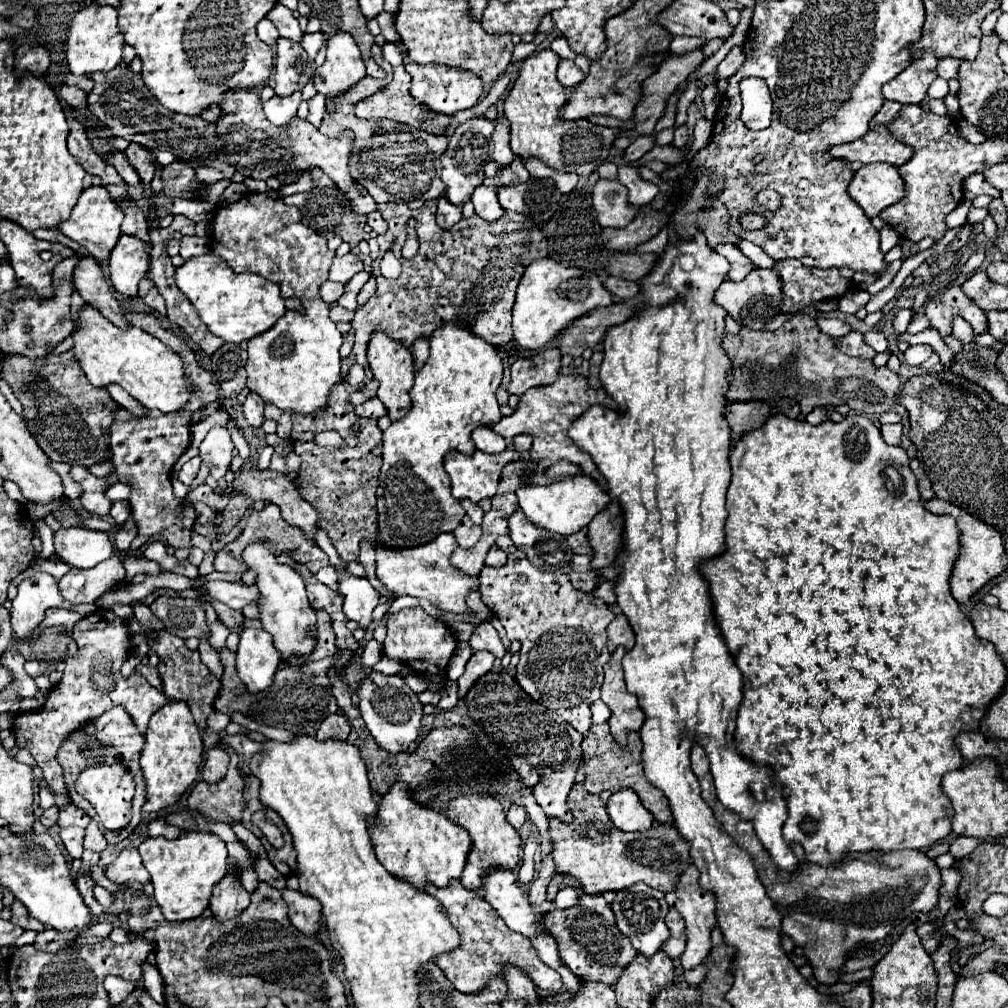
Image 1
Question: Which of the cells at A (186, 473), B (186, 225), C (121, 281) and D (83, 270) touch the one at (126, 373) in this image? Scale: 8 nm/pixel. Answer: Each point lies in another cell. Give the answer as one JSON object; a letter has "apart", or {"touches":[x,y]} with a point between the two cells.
{"A":"apart","B":"apart","C":"apart","D":{"touches":[105,316]}}

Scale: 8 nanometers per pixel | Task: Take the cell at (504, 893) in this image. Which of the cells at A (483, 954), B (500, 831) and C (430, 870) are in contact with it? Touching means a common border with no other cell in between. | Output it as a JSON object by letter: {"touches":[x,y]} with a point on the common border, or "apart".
{"A":{"touches":[500,916]},"B":{"touches":[493,868]},"C":"apart"}

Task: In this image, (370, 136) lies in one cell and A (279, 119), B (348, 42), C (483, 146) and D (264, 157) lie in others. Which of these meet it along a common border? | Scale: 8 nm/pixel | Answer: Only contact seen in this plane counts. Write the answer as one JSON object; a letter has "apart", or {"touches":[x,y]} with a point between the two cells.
{"A":"apart","B":{"touches":[350,86]},"C":{"touches":[440,167]},"D":{"touches":[352,146]}}

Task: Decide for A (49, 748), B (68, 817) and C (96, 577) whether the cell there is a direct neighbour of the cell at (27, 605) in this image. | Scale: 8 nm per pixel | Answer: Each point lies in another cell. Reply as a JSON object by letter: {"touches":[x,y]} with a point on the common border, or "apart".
{"A":{"touches":[91,613]},"B":"apart","C":{"touches":[69,601]}}

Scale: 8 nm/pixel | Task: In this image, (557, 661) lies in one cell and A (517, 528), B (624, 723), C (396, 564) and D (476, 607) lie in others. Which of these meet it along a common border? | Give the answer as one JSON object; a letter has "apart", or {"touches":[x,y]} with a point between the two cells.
{"A":{"touches":[537,566]},"B":{"touches":[604,675]},"C":{"touches":[479,582]},"D":{"touches":[484,604]}}

